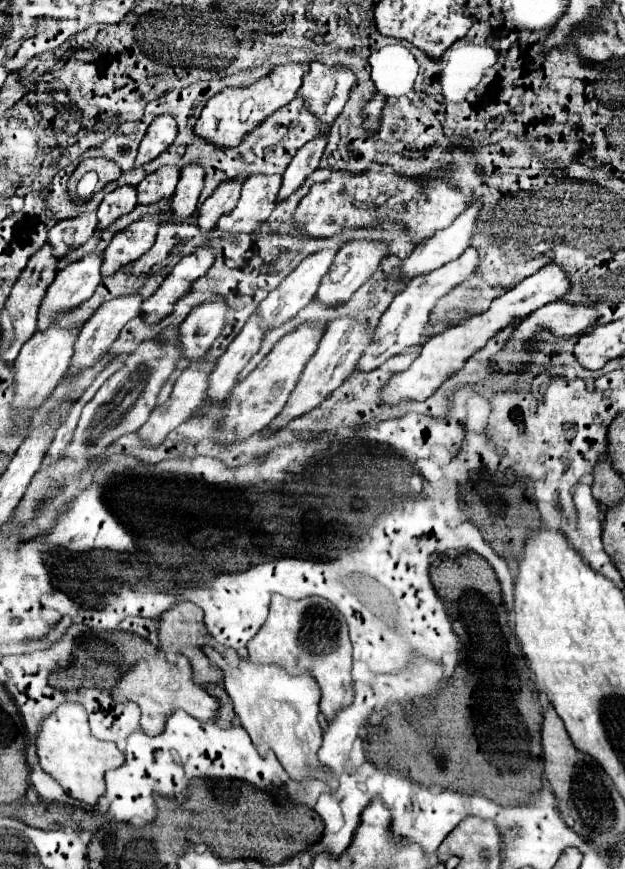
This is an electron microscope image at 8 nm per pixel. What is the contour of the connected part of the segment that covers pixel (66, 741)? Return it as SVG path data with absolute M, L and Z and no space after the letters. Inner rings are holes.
M63 702L55 708L55 712L45 716L45 720L41 722L41 730L37 734L37 756L41 768L55 782L59 782L69 796L89 806L95 806L99 796L105 792L105 772L125 762L123 752L119 752L119 748L113 742L97 740L89 732L87 712L77 702Z

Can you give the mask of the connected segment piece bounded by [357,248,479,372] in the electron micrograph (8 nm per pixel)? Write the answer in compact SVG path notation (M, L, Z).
M467 248L457 260L449 262L449 264L443 264L441 268L429 272L429 274L423 274L423 276L417 276L413 278L403 292L399 292L391 306L385 310L385 314L381 316L381 322L375 330L375 340L373 344L367 348L367 352L361 356L359 364L357 364L357 370L375 370L379 368L387 358L395 356L395 354L401 354L405 352L407 348L415 346L421 342L421 336L425 334L425 328L427 328L427 320L429 320L429 312L433 310L433 306L437 304L437 300L441 296L445 296L451 288L455 288L457 284L461 284L463 280L467 280L479 266L479 250L477 248Z

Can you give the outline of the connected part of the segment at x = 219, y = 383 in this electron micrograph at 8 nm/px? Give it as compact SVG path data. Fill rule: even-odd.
M253 314L239 332L239 336L227 346L227 350L217 360L207 390L207 396L211 400L223 400L231 392L233 384L237 382L237 374L261 348L263 336L265 328L261 328L261 320L257 320L257 314Z

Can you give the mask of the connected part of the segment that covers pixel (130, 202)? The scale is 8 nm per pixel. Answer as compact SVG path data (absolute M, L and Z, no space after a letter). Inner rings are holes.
M119 186L117 190L105 194L99 210L97 210L97 218L99 218L99 228L111 226L119 216L131 212L137 204L137 188L135 186Z

